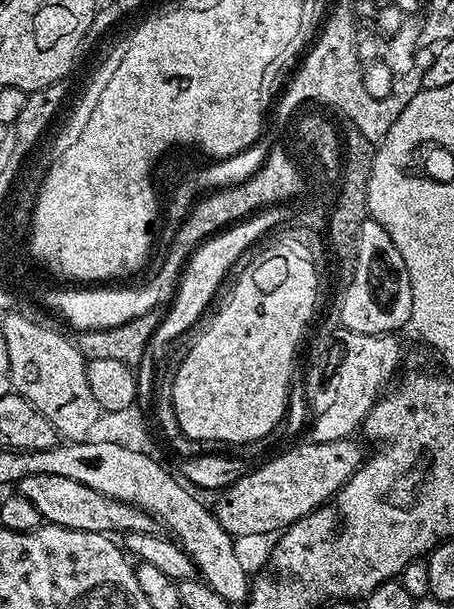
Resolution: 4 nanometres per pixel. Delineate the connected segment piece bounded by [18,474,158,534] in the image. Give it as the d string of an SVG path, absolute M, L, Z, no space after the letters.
M34 474L20 480L18 492L30 502L34 502L41 521L70 530L123 534L154 532L158 528L157 521L138 506L127 504L118 498L110 498L106 494L98 494L98 490L82 486L82 482L74 482L74 478L61 478L58 474Z

